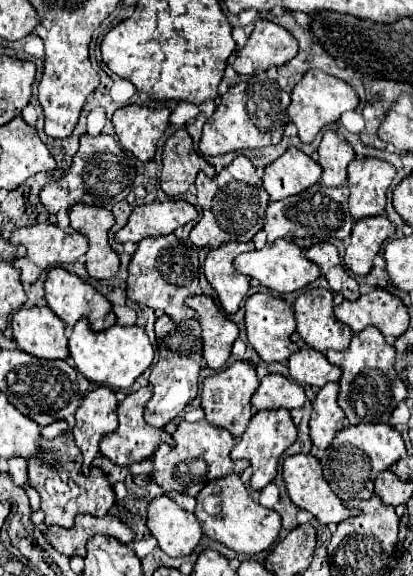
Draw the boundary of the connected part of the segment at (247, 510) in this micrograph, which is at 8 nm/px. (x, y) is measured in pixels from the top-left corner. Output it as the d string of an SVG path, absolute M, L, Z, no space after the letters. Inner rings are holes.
M228 474L224 478L216 478L212 482L208 482L200 494L196 496L198 506L196 506L196 518L202 524L202 532L206 536L210 536L212 540L228 546L230 550L238 552L238 554L256 554L262 550L268 550L276 540L278 540L278 532L280 532L280 516L274 510L262 508L258 502L254 502L250 498L248 488L242 484L238 474ZM208 496L216 496L220 500L220 512L216 516L210 516L204 510L204 500Z

